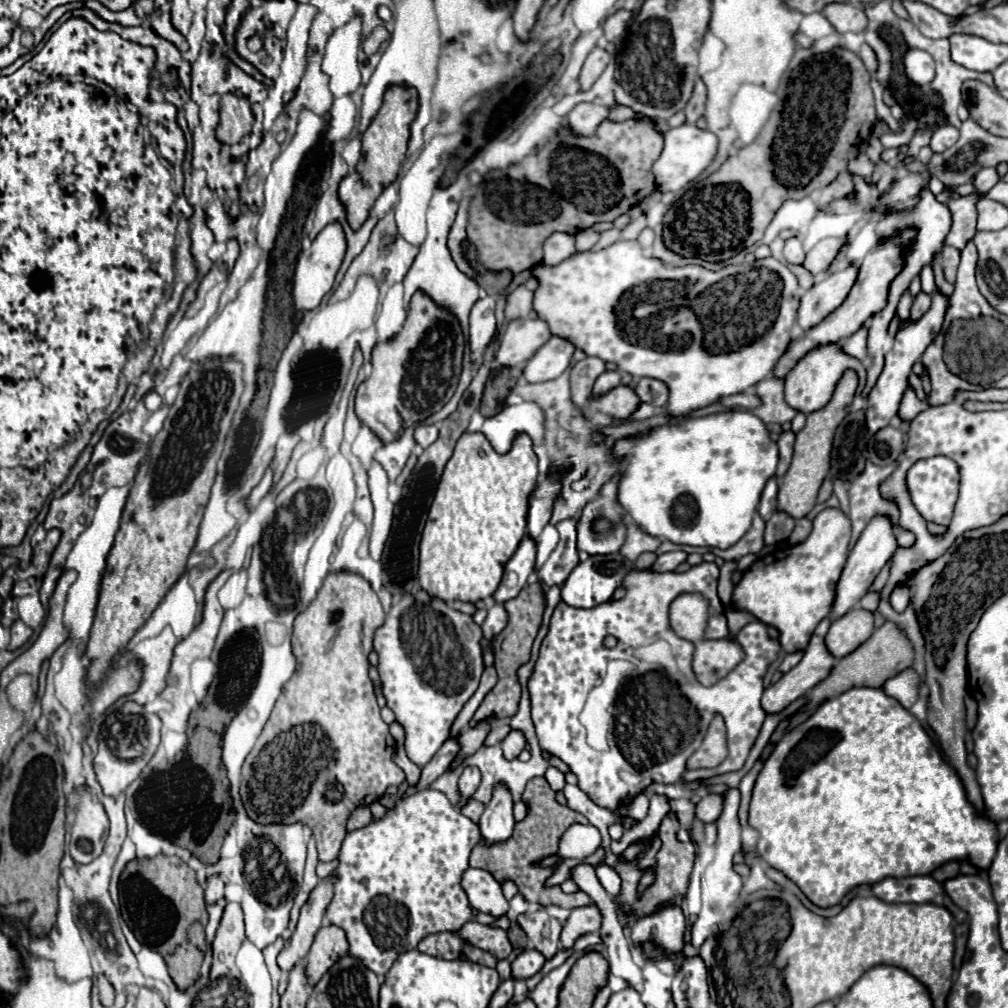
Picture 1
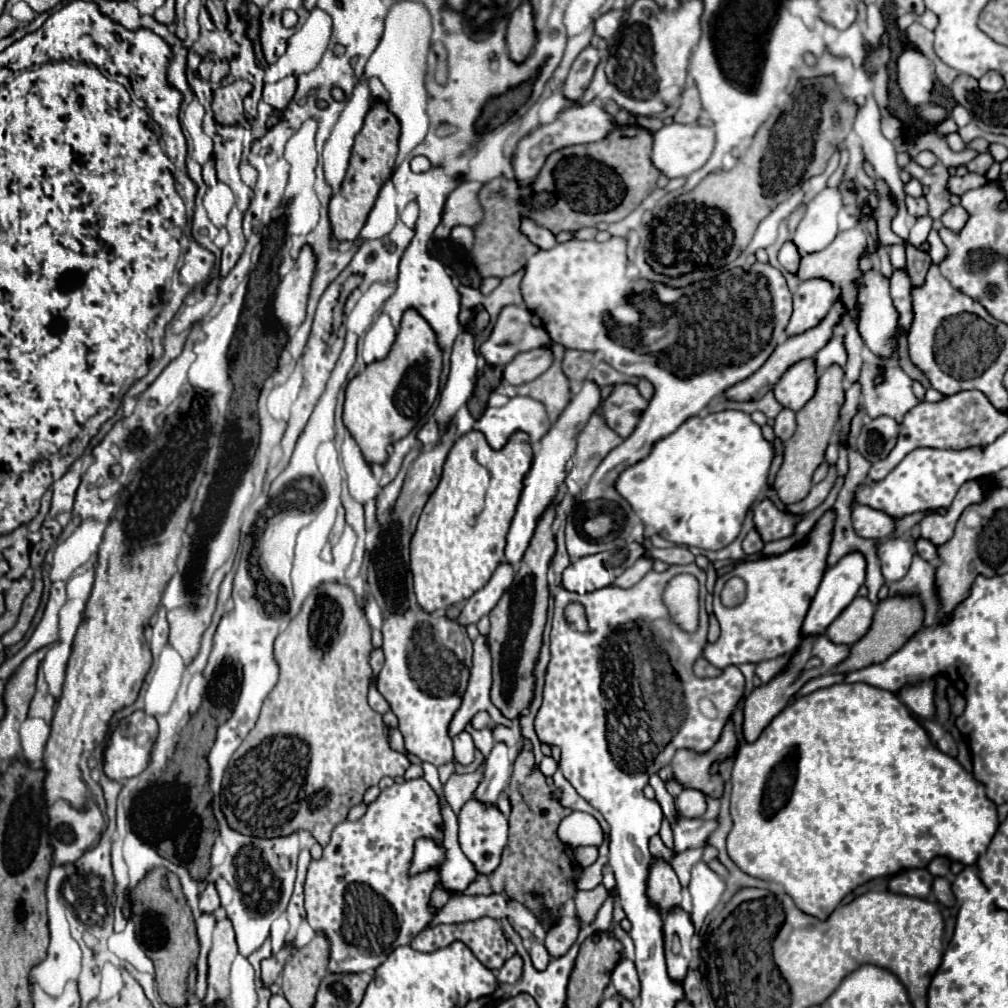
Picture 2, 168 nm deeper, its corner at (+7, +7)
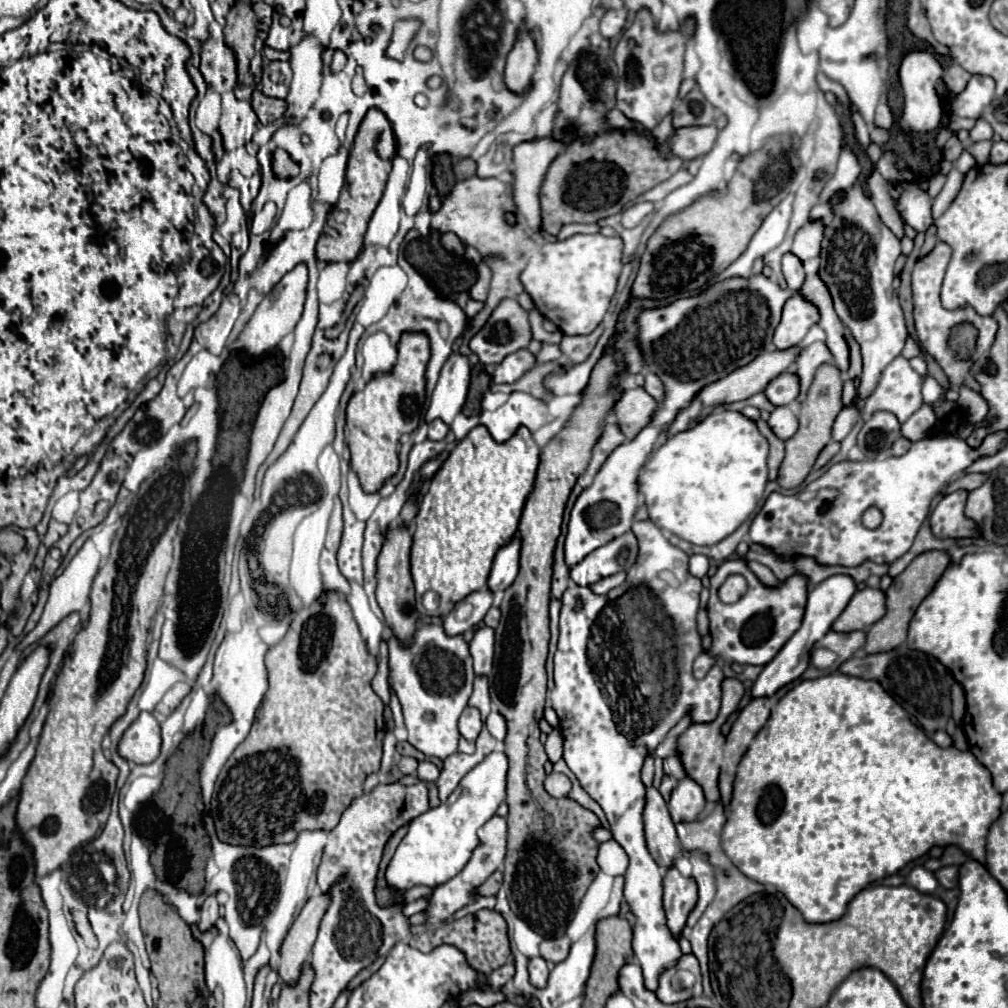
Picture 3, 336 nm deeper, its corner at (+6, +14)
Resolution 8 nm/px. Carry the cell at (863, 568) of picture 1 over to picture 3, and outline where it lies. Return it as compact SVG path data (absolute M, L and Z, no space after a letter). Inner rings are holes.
M832 575L832 577L824 579L822 583L818 583L810 589L808 605L806 605L806 613L804 613L804 621L802 621L800 629L788 639L788 643L778 651L778 655L764 667L764 671L760 673L760 677L756 679L756 683L752 687L752 697L774 695L780 687L792 683L794 679L798 679L808 669L810 647L830 631L832 623L844 611L844 607L848 605L848 601L852 599L854 593L856 593L856 583L850 575Z

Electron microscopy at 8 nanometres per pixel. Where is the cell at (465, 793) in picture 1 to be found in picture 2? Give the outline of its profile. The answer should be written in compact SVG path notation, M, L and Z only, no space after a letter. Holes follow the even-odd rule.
M465 730L461 732L461 736L453 738L453 748L455 748L455 760L461 764L469 764L473 762L473 754L475 754L475 744L471 734Z

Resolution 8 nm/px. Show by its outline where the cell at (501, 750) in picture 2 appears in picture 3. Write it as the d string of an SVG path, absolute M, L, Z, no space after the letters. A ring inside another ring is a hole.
M492 751L480 765L476 765L446 803L428 809L408 825L408 835L400 841L388 869L386 881L394 889L410 889L414 885L438 887L458 875L470 859L472 849L478 845L476 831L496 813L498 805L506 799L506 771L508 757L504 751Z

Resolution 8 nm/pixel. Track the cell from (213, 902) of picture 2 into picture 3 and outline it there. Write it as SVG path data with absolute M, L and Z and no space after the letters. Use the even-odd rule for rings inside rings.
M210 895L210 897L206 897L206 901L204 901L204 905L202 905L202 909L200 909L200 923L198 923L198 927L204 931L204 929L210 929L214 923L216 923L216 919L218 919L218 913L220 909L218 909L218 901L216 901L216 897L214 895Z

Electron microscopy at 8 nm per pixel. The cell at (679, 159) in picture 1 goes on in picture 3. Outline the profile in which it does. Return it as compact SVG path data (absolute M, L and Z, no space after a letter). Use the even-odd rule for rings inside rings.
M694 125L694 127L678 127L672 131L670 139L666 141L670 147L670 153L690 161L700 155L706 155L714 141L716 141L718 129L714 125Z

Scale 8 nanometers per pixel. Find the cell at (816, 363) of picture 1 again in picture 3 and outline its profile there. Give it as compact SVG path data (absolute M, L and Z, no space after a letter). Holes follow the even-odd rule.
M786 371L780 377L776 377L774 381L770 381L770 385L766 387L766 397L774 403L774 405L788 405L792 403L798 395L800 395L800 381L798 375L794 371Z

